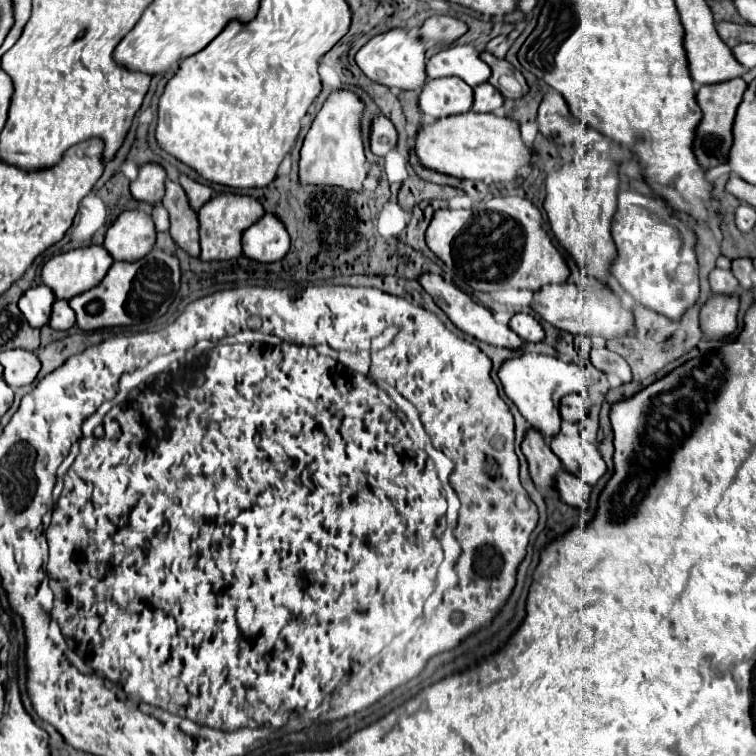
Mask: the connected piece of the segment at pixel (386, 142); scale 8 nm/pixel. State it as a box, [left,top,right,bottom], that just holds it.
[369,116,397,156]

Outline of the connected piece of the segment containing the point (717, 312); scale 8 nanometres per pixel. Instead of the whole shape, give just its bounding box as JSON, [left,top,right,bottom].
[699,294,739,340]

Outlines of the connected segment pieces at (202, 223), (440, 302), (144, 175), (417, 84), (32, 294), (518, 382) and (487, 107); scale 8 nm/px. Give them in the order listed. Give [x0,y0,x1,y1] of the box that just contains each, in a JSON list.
[[199,192,263,262],[419,274,523,350],[131,164,165,206],[355,30,427,90],[19,286,55,328],[499,354,587,442],[473,82,503,112]]

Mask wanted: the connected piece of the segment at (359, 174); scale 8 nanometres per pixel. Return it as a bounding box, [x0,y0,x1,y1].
[299,90,367,192]

